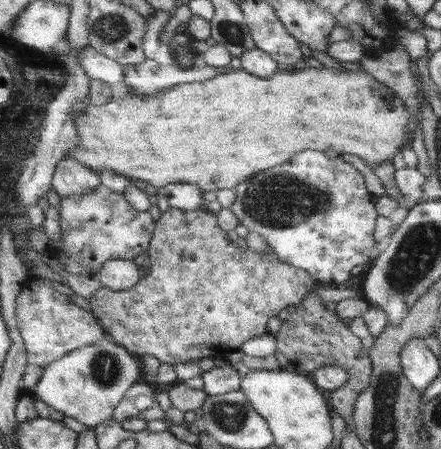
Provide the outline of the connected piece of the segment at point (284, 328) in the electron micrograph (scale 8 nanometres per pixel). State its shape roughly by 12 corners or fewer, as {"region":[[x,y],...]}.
{"region":[[316,289],[276,334],[291,368],[351,374],[325,390],[345,428],[371,384],[372,359],[349,322]]}

